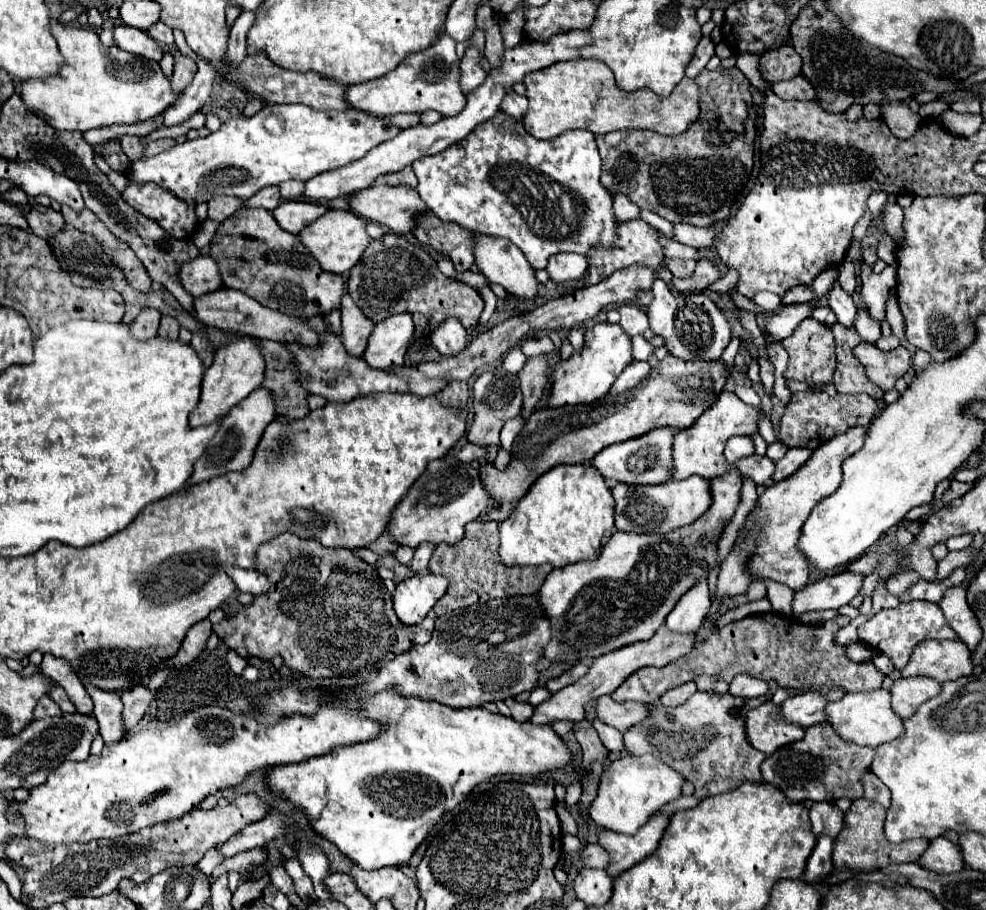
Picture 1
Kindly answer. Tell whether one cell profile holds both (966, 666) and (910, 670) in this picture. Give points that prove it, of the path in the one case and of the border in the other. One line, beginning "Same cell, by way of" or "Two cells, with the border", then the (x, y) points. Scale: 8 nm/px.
Same cell, by way of (943, 667), (923, 667)

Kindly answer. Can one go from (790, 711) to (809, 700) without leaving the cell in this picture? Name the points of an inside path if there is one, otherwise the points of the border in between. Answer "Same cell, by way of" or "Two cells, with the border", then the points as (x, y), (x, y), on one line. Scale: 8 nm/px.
Same cell, by way of (791, 708)

